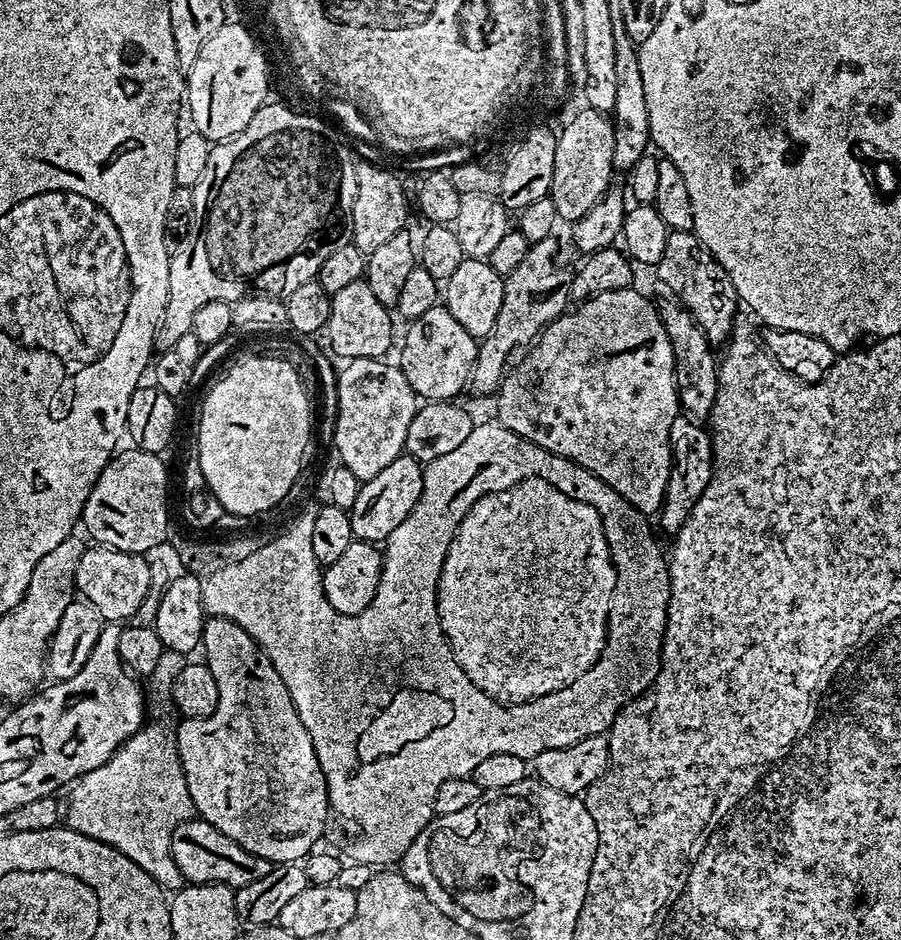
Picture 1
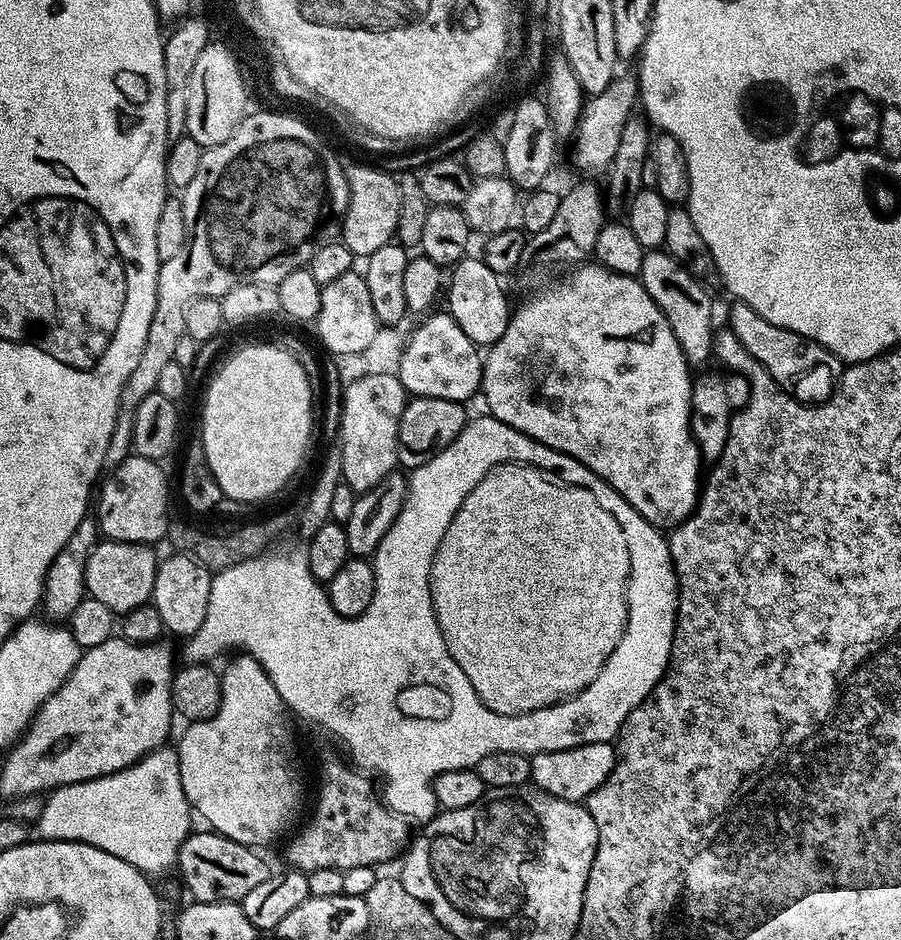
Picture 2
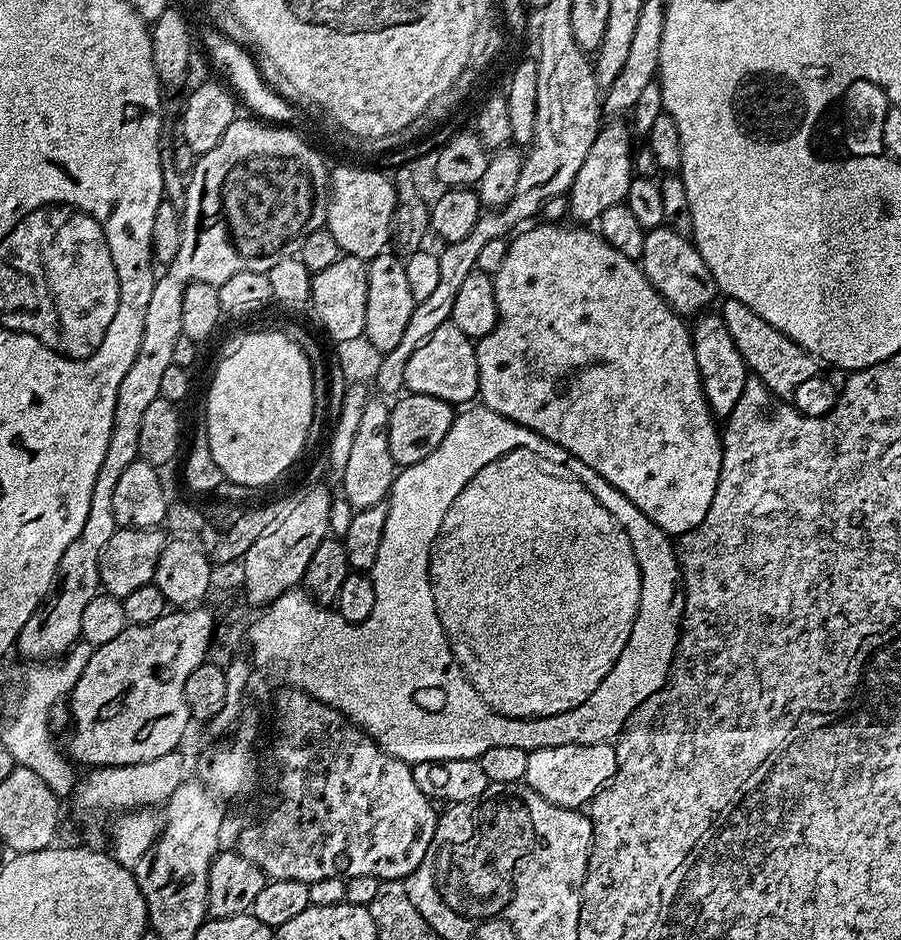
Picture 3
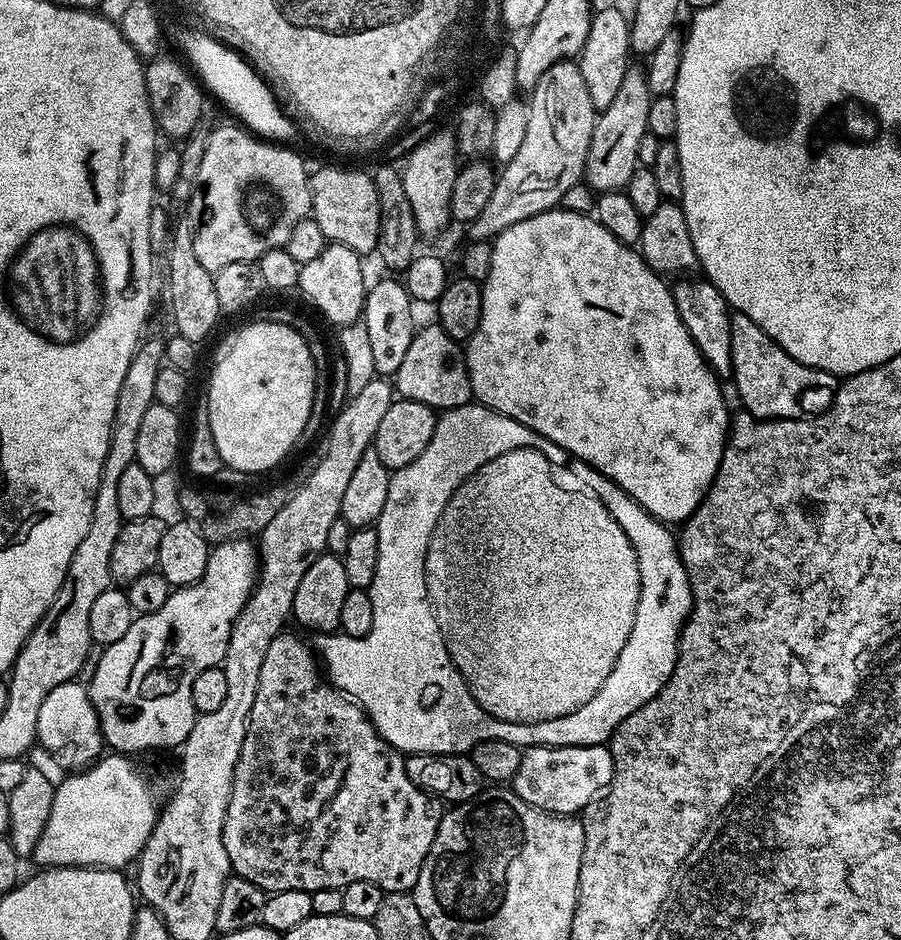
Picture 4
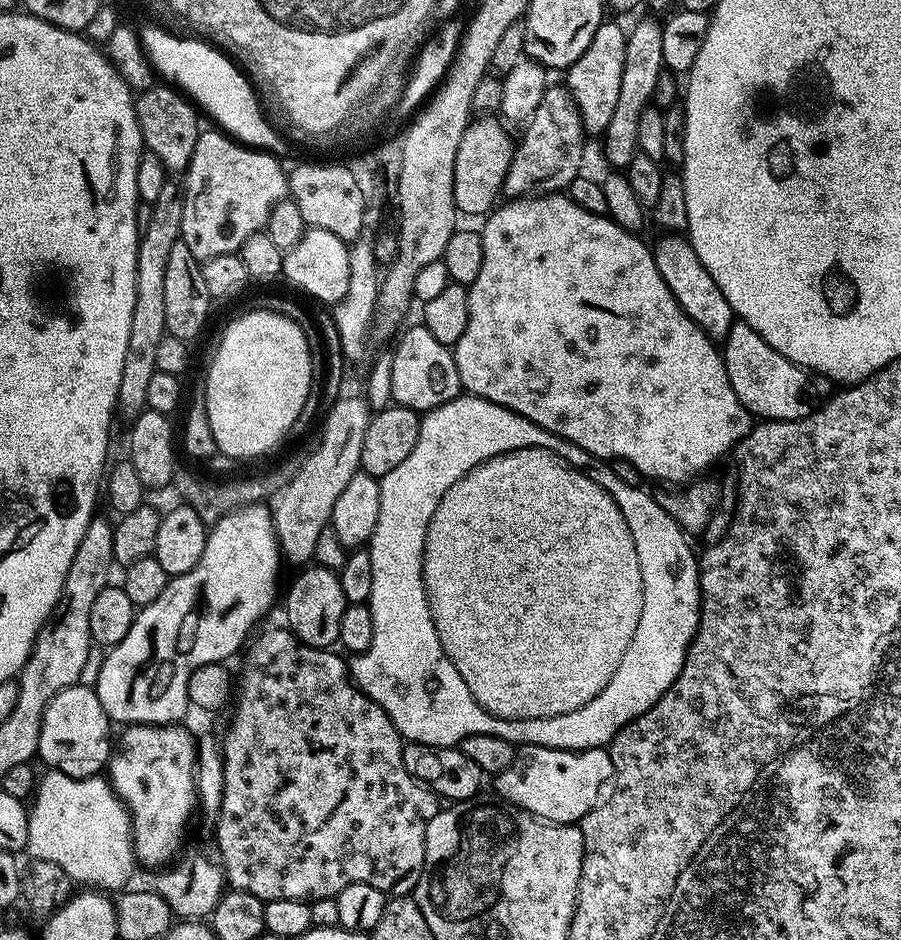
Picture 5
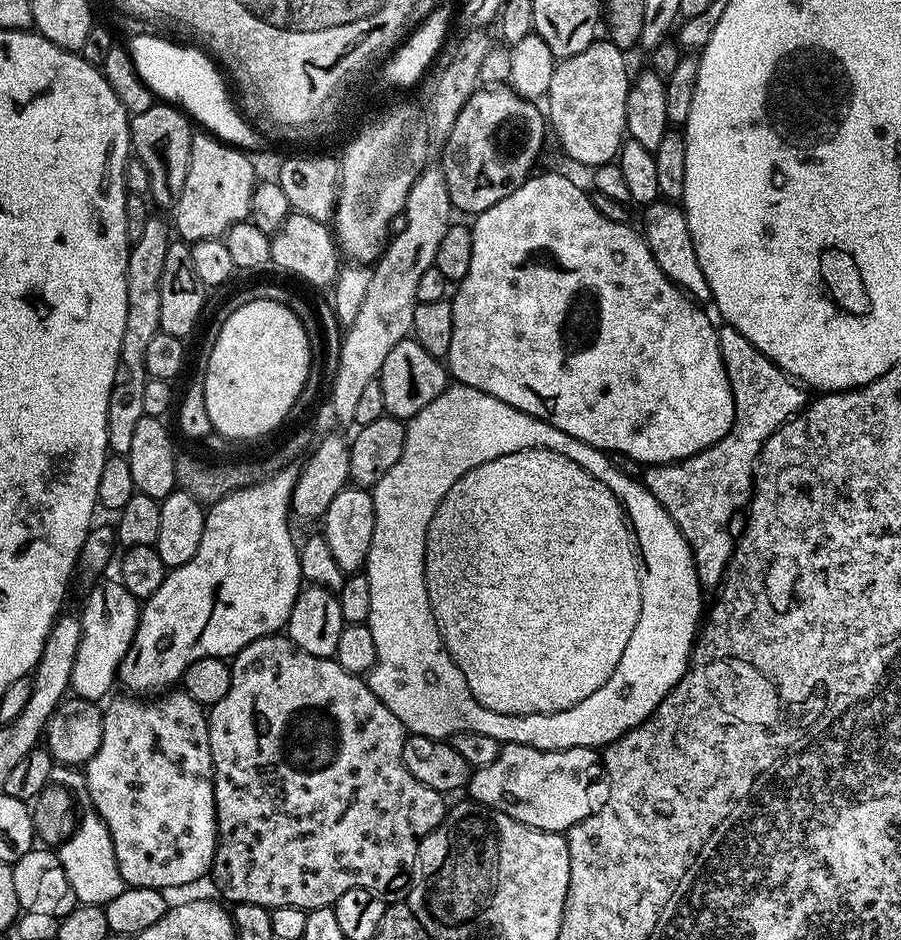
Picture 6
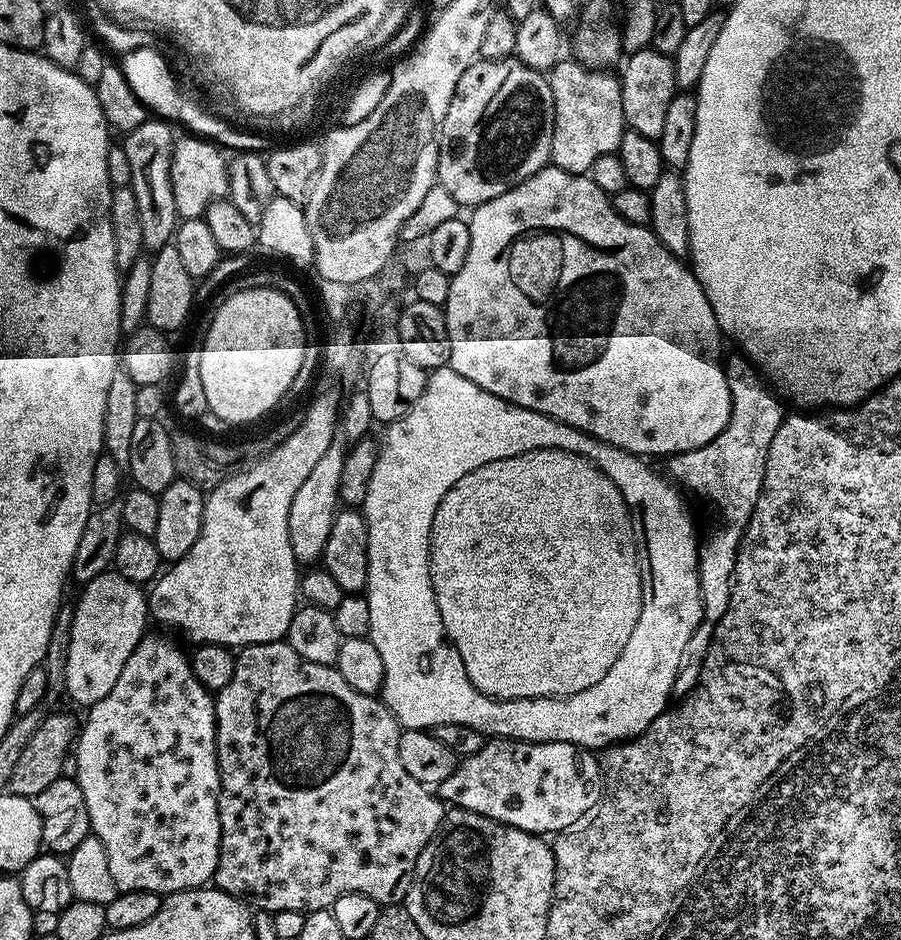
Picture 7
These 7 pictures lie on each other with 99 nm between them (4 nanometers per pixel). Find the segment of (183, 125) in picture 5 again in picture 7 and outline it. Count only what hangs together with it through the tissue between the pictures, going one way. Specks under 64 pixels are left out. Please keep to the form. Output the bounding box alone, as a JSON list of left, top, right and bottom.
[122,118,179,252]

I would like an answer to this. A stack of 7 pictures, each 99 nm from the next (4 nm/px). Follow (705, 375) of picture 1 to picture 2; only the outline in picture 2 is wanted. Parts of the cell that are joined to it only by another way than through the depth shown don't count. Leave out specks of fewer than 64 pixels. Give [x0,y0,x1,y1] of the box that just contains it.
[638,250,714,369]

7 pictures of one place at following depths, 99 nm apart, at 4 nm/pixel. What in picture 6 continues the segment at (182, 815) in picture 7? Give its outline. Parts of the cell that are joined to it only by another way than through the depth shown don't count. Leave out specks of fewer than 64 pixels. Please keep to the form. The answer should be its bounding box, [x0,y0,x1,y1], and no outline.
[86,690,216,888]

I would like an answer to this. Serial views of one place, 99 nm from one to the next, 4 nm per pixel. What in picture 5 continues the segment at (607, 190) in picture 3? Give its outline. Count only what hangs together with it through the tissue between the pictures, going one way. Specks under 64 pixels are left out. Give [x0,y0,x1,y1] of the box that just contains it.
[602,19,665,170]

